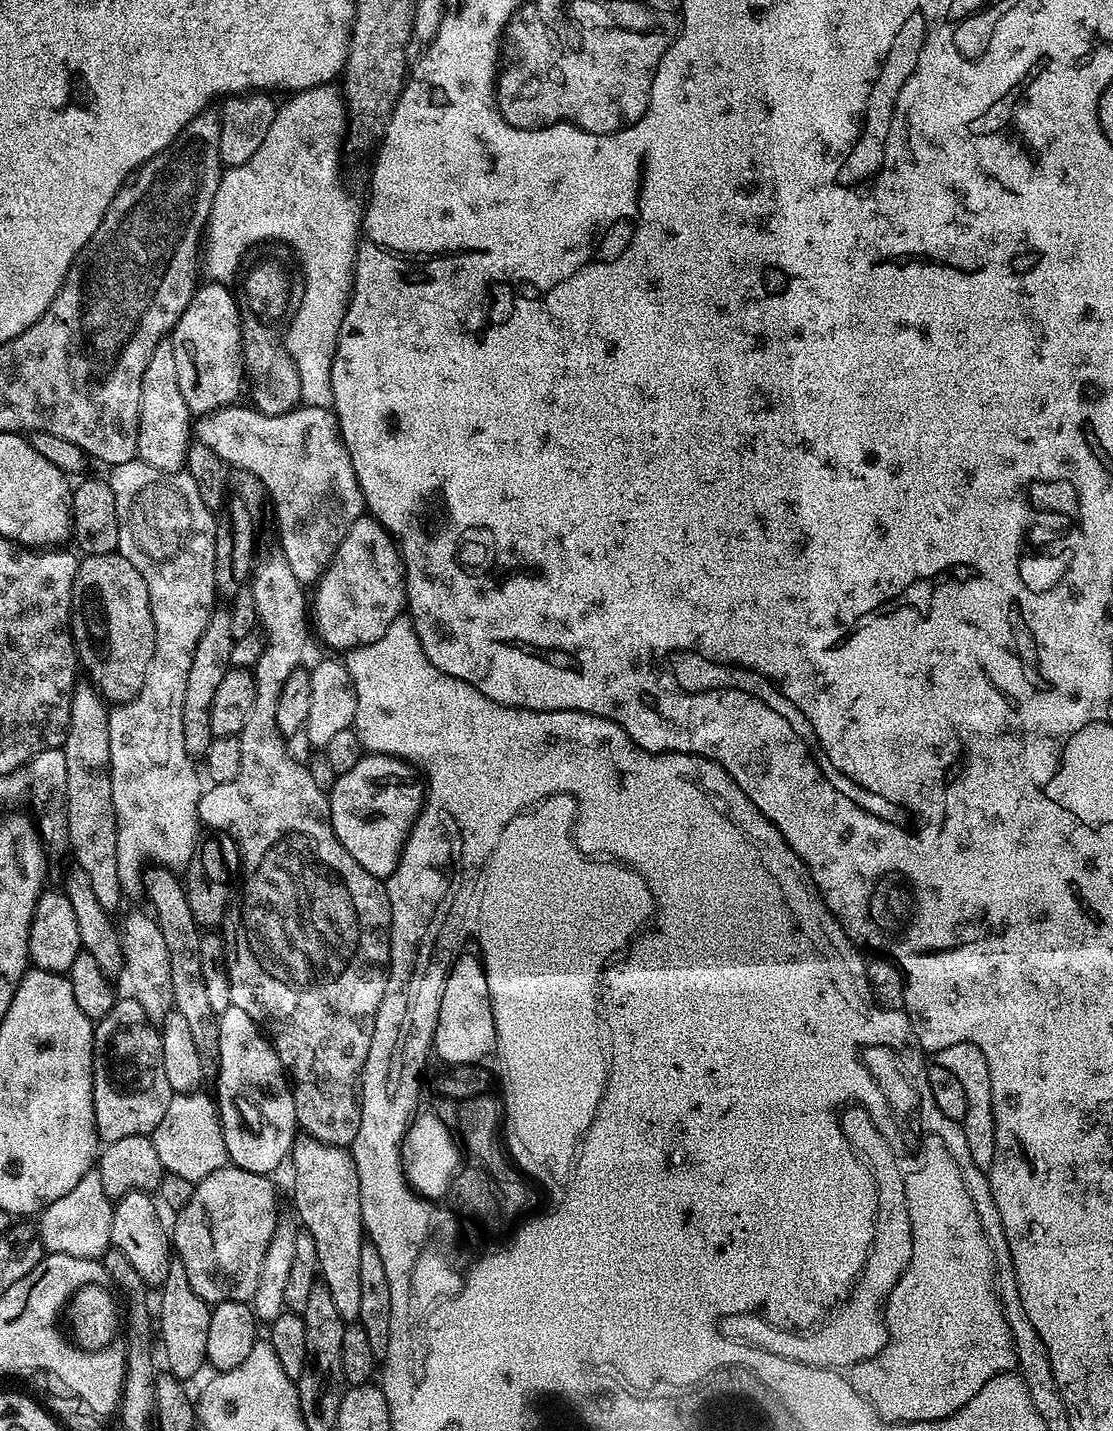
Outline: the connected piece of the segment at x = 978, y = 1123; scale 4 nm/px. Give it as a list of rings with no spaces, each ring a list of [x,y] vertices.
[[[970,1042],[954,1043],[934,1054],[934,1060],[944,1070],[950,1072],[960,1084],[964,1096],[964,1118],[962,1125],[971,1151],[974,1164],[987,1171],[993,1164],[996,1149],[996,1105],[993,1102],[993,1090],[990,1086],[990,1070],[982,1050]]]

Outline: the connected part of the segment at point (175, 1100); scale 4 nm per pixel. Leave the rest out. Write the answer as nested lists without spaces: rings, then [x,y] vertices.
[[[200,1090],[189,1093],[175,1093],[166,1108],[165,1117],[151,1133],[152,1141],[164,1170],[167,1173],[178,1174],[180,1178],[186,1178],[187,1181],[195,1184],[199,1183],[202,1178],[208,1177],[214,1170],[227,1167],[229,1163],[225,1136],[221,1132],[219,1111],[213,1097],[209,1093],[208,1095],[202,1093],[203,1091]]]

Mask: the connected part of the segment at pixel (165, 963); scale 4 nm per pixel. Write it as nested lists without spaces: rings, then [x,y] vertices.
[[[147,911],[126,912],[123,913],[124,929],[122,926],[118,932],[120,949],[124,955],[124,964],[118,973],[118,988],[127,999],[138,1002],[138,1006],[146,1010],[152,1021],[160,1022],[174,1006],[170,986],[170,954],[166,951],[166,941],[162,938],[162,930],[158,930],[155,916]]]

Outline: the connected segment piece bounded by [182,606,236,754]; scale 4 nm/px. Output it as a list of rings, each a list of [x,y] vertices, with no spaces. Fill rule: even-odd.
[[[213,607],[210,620],[206,622],[206,630],[202,630],[202,638],[198,638],[198,646],[194,646],[194,654],[190,662],[190,674],[186,677],[186,698],[182,702],[182,730],[186,738],[186,750],[189,754],[203,754],[210,746],[213,735],[210,730],[210,702],[214,702],[214,693],[226,678],[230,662],[230,650],[234,650],[234,629],[230,627],[230,607]]]

